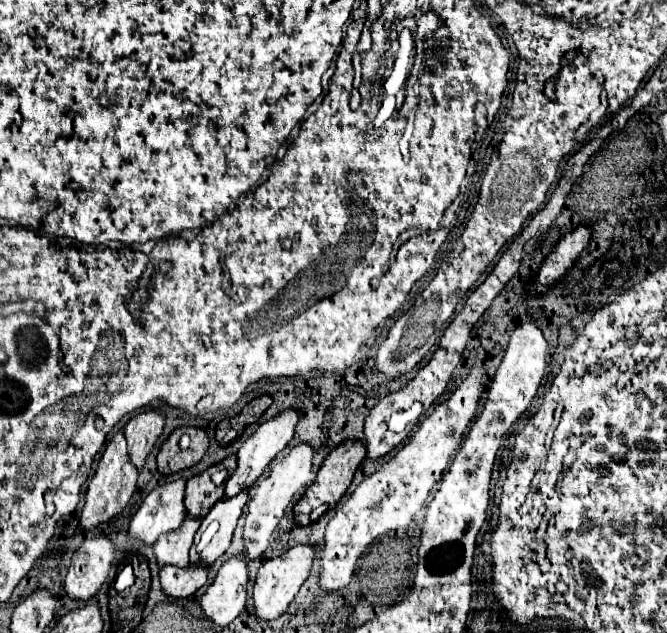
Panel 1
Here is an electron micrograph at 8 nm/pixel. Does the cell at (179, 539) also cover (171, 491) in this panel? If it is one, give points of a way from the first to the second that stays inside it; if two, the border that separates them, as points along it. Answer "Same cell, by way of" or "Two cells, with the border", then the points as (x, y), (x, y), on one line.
Two cells, with the border (151, 546), (154, 545), (154, 542), (160, 536), (180, 528), (184, 523), (185, 517), (187, 517)

